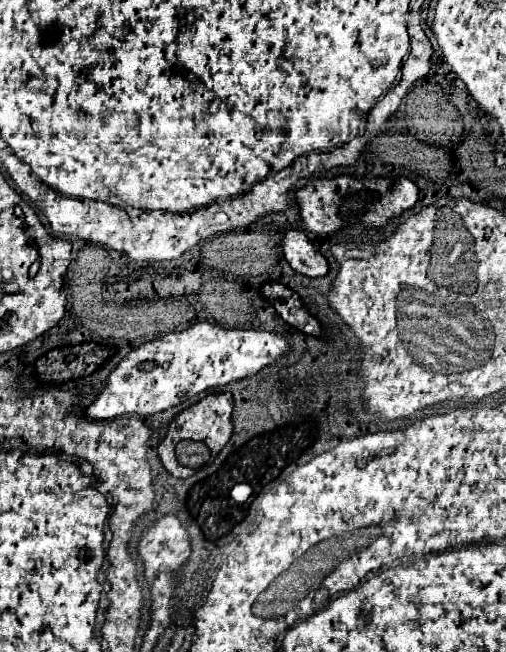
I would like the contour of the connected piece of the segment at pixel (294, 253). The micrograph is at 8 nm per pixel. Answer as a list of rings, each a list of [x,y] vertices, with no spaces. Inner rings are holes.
[[[287,230],[281,248],[295,272],[309,278],[321,278],[329,272],[329,262],[301,230]]]

